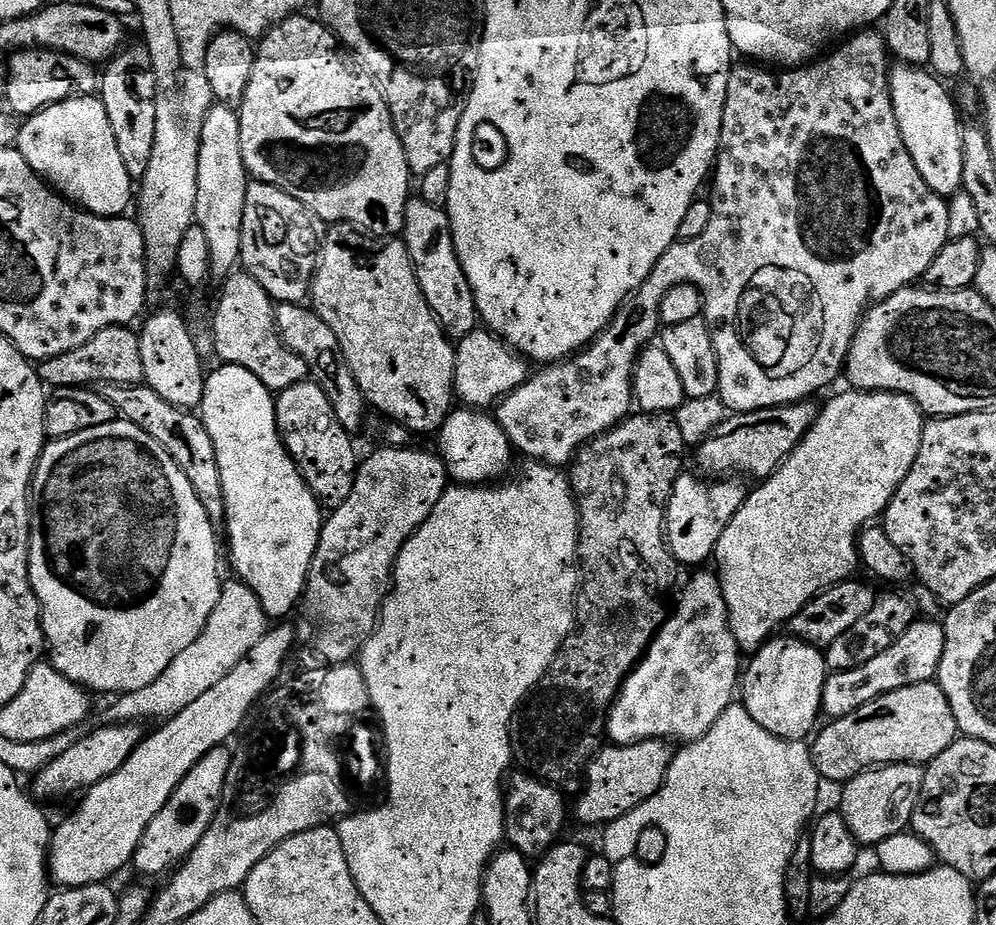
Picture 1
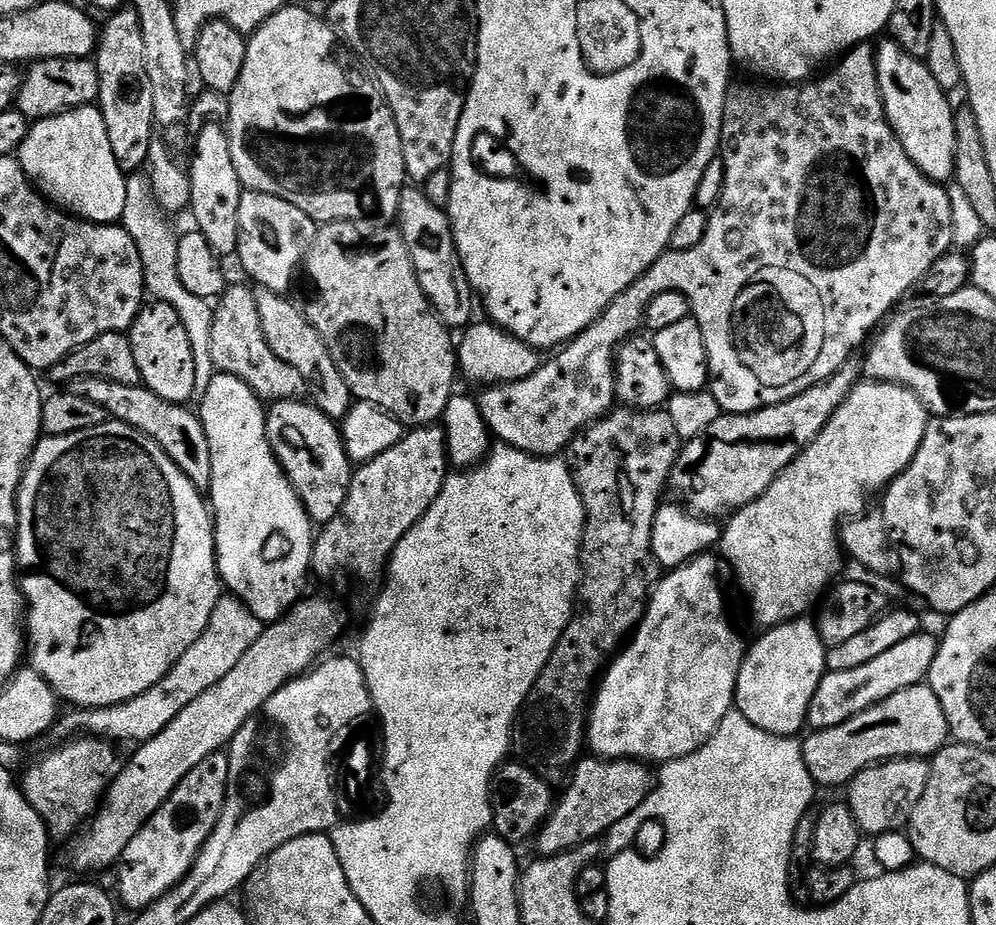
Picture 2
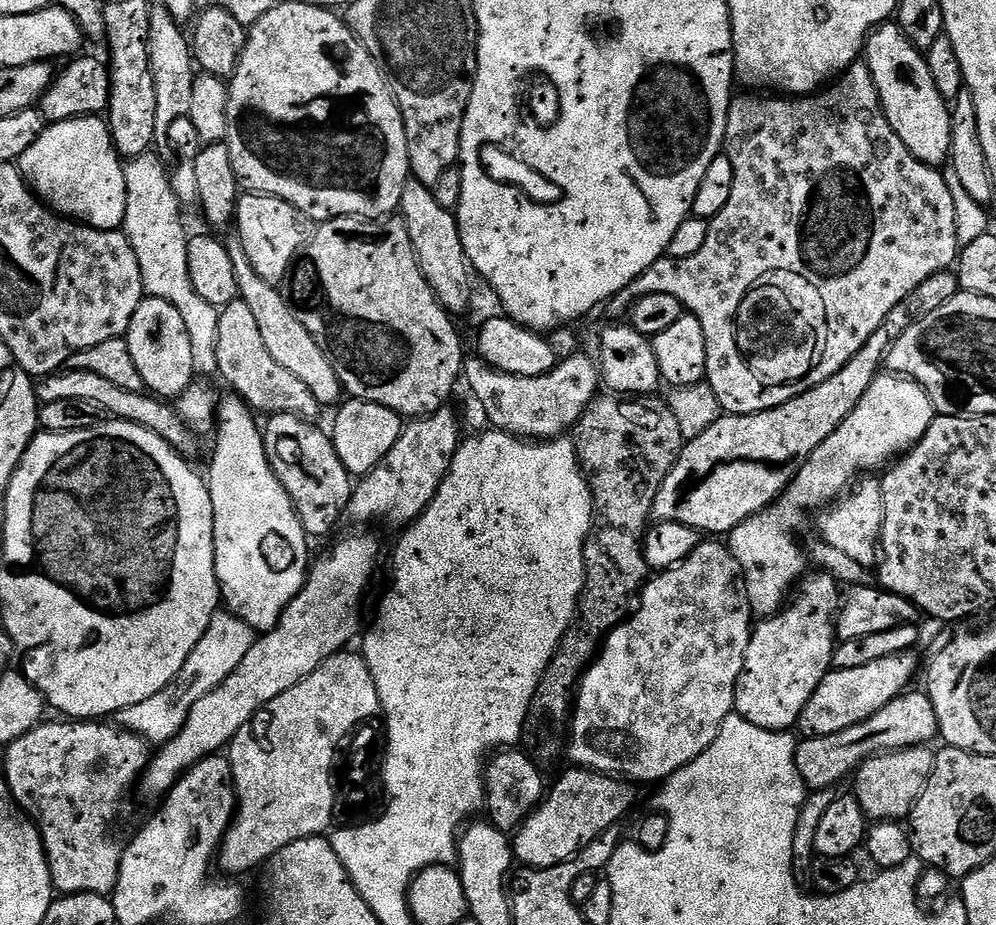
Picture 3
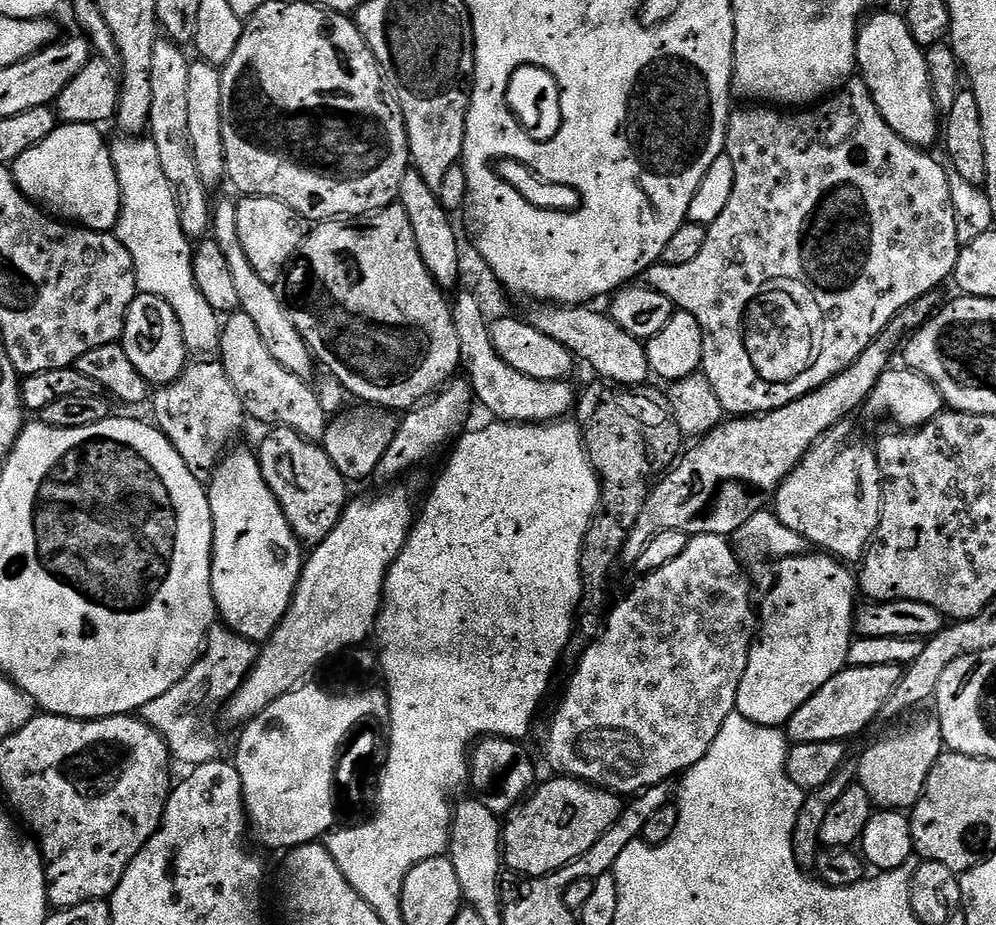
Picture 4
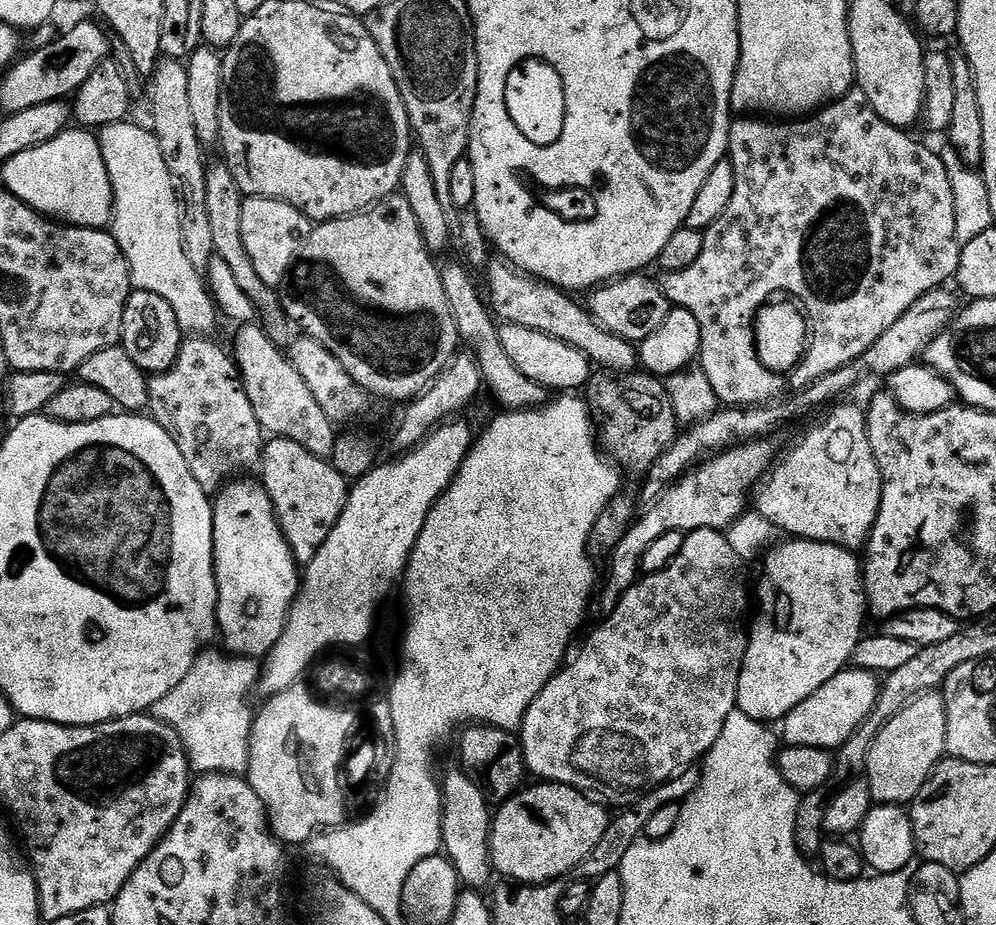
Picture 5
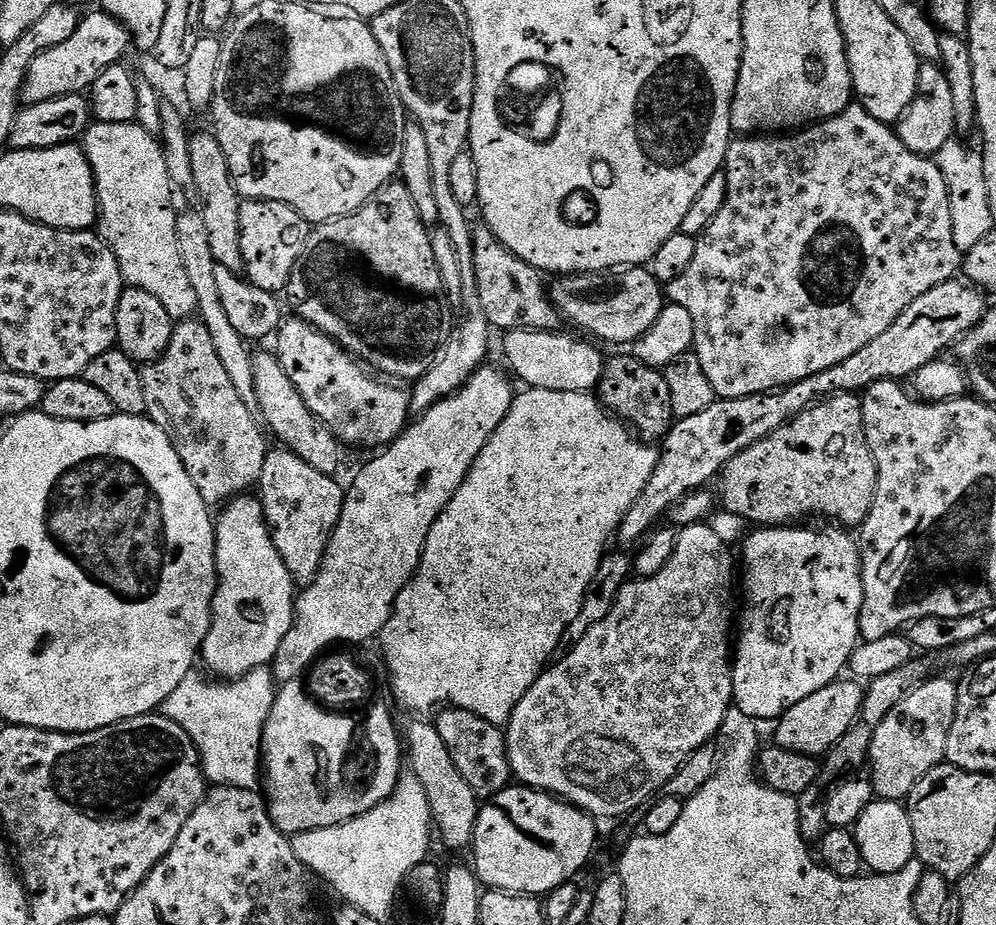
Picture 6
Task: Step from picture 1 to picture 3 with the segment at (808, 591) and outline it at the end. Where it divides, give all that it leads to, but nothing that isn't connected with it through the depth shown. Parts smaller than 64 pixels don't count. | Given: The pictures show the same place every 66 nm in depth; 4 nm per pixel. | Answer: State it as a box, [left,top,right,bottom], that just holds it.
[726,374,937,618]

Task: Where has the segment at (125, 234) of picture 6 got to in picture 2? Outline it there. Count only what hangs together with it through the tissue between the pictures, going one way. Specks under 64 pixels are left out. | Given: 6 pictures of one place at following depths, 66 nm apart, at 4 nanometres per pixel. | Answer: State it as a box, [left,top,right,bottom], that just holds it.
[122,174,218,394]

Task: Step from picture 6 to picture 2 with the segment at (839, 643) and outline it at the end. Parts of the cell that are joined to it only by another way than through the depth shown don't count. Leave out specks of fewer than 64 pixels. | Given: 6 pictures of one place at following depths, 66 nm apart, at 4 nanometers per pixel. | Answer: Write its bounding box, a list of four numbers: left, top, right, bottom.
[735,618,828,737]

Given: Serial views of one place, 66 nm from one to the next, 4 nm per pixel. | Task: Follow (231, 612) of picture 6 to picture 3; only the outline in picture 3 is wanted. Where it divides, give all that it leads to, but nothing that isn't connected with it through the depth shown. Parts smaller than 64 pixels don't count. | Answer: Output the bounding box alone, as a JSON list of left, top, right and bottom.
[206,394,310,634]

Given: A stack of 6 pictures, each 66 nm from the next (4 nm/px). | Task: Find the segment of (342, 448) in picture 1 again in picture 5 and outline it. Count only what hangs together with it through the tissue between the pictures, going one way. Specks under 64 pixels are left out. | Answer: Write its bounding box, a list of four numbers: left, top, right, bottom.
[258,438,350,566]

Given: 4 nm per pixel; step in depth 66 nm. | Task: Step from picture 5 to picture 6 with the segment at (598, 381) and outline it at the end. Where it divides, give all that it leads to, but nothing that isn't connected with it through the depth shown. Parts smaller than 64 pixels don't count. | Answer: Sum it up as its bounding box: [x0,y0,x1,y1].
[598,354,674,442]

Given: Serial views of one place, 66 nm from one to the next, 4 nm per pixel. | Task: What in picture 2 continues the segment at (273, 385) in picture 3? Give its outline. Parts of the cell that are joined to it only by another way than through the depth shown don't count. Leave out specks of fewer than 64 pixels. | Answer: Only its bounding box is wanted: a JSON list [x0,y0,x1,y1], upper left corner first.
[210,283,309,402]

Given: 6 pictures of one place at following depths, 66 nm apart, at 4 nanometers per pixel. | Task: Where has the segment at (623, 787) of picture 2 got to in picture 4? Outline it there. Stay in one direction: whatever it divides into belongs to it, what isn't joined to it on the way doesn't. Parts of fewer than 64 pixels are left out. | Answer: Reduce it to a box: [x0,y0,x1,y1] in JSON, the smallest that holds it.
[502,774,625,878]

